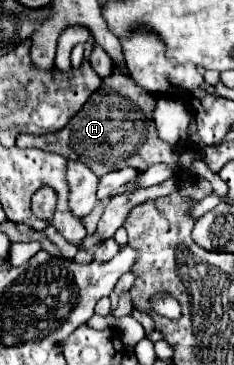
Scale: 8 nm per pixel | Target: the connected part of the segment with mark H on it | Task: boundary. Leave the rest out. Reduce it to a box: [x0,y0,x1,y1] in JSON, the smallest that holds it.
[16,70,200,178]

